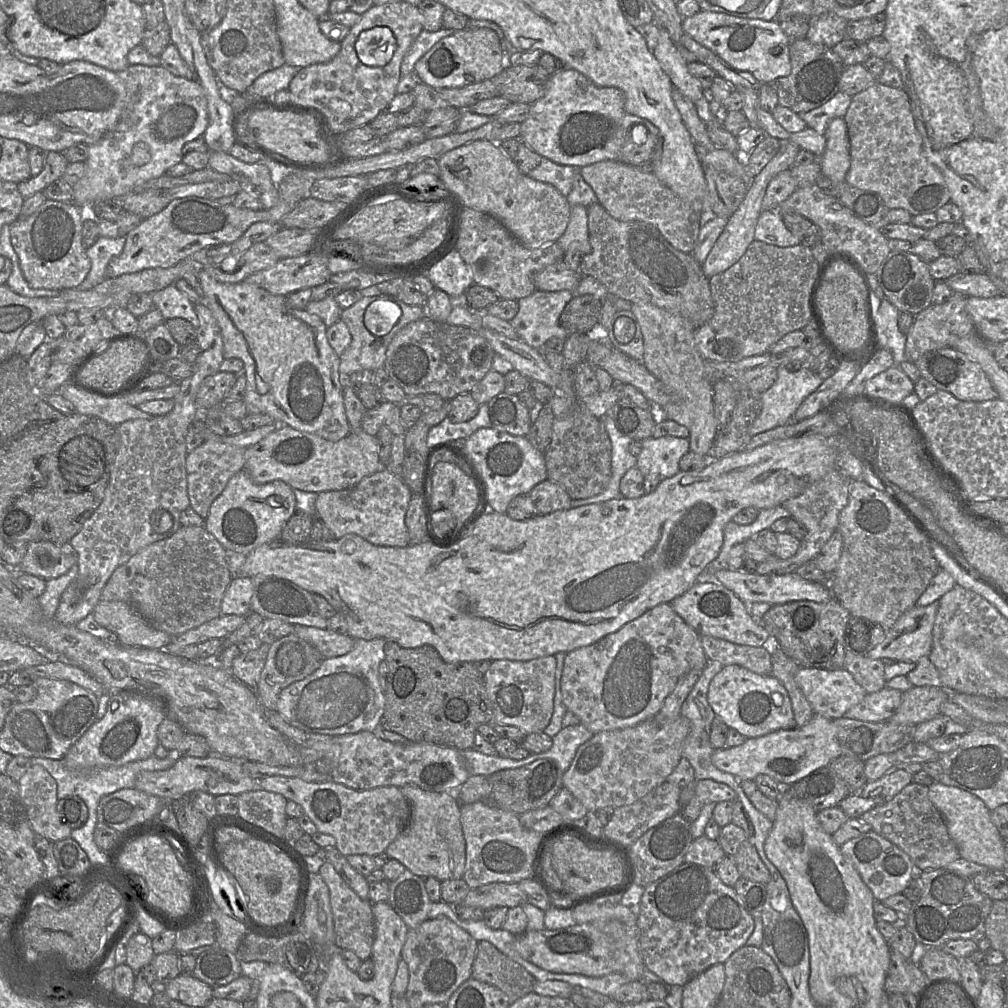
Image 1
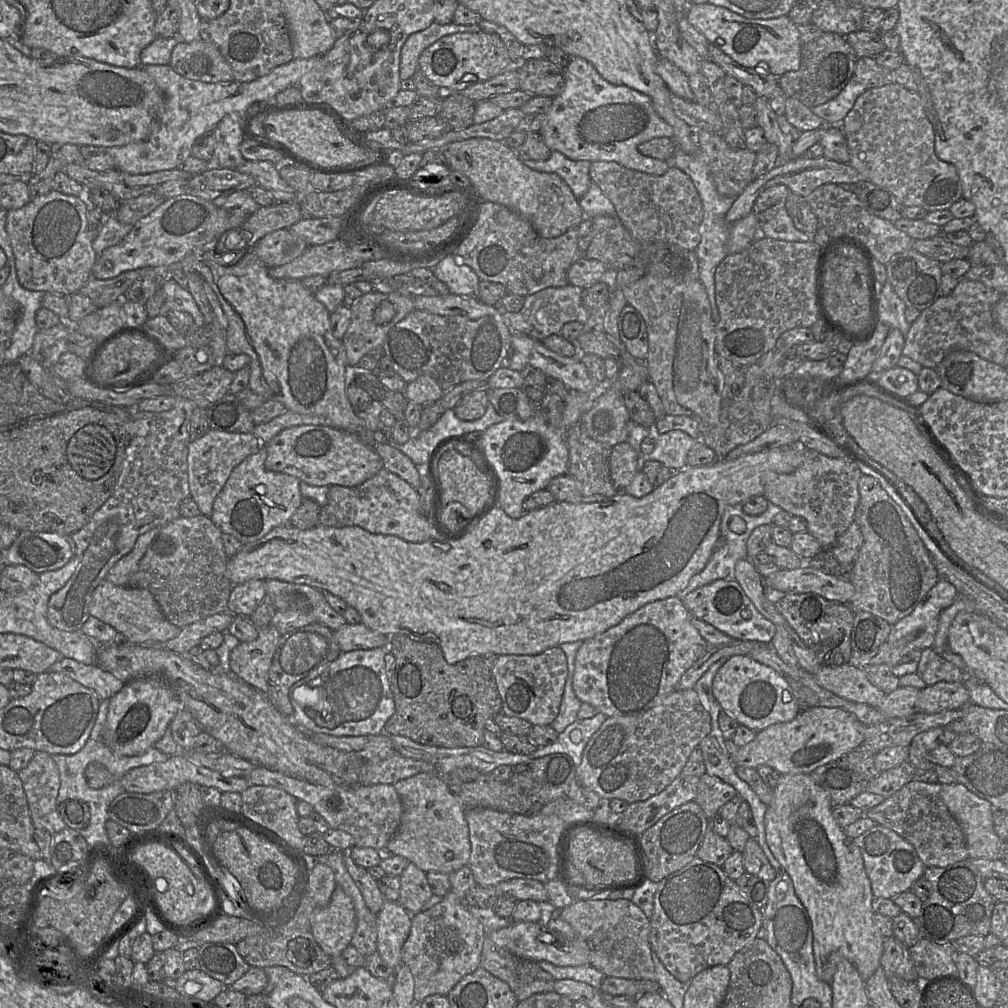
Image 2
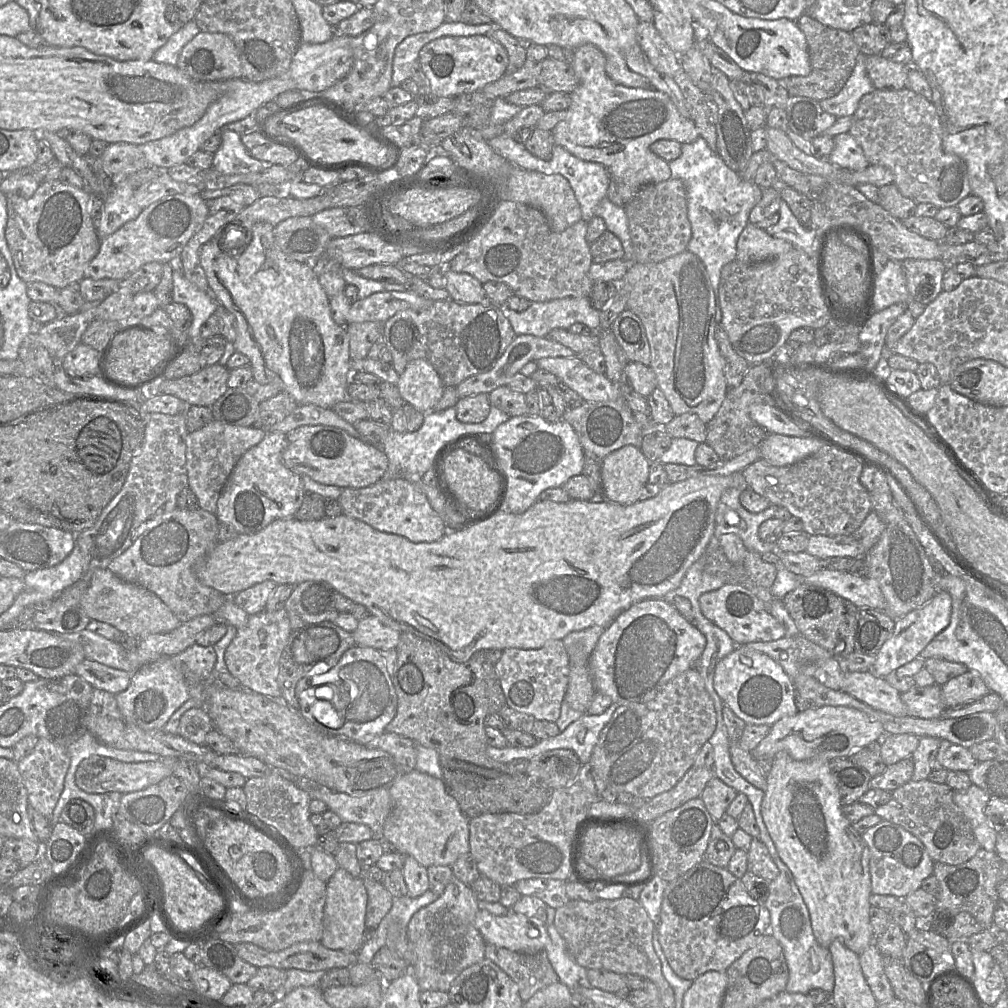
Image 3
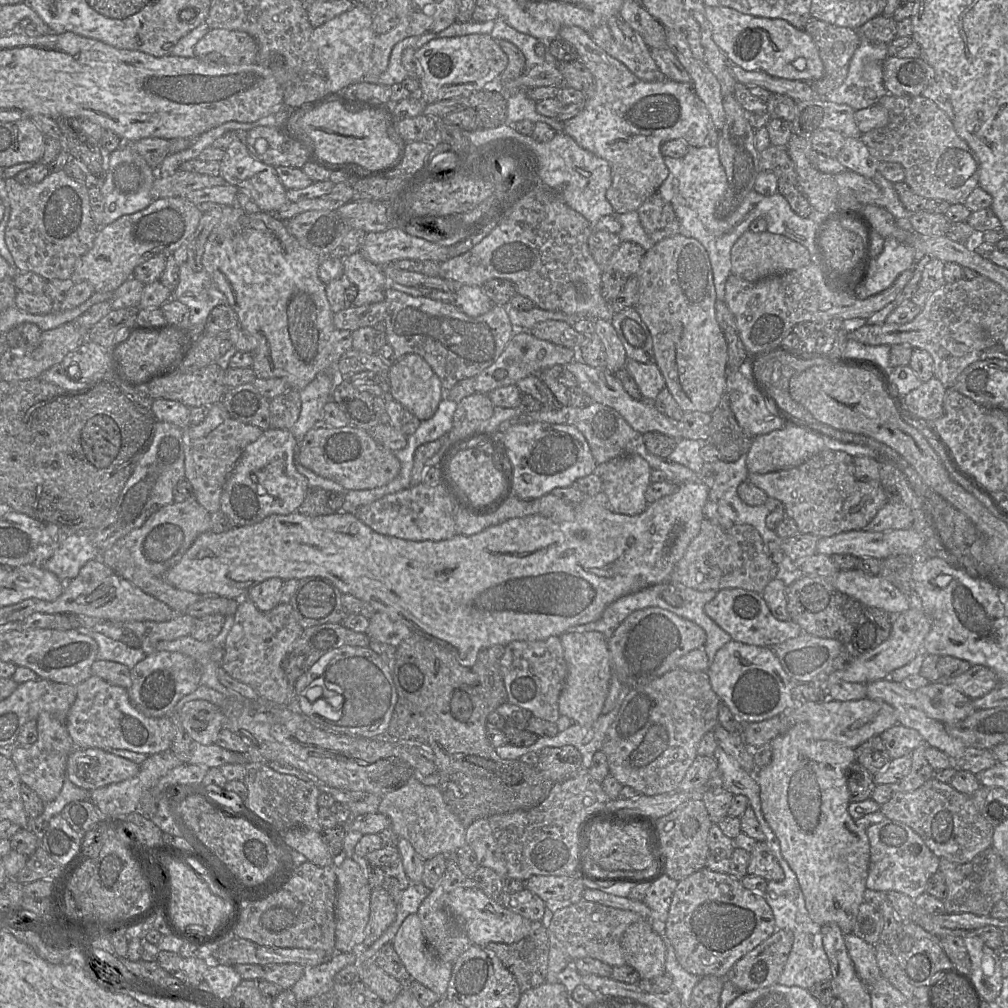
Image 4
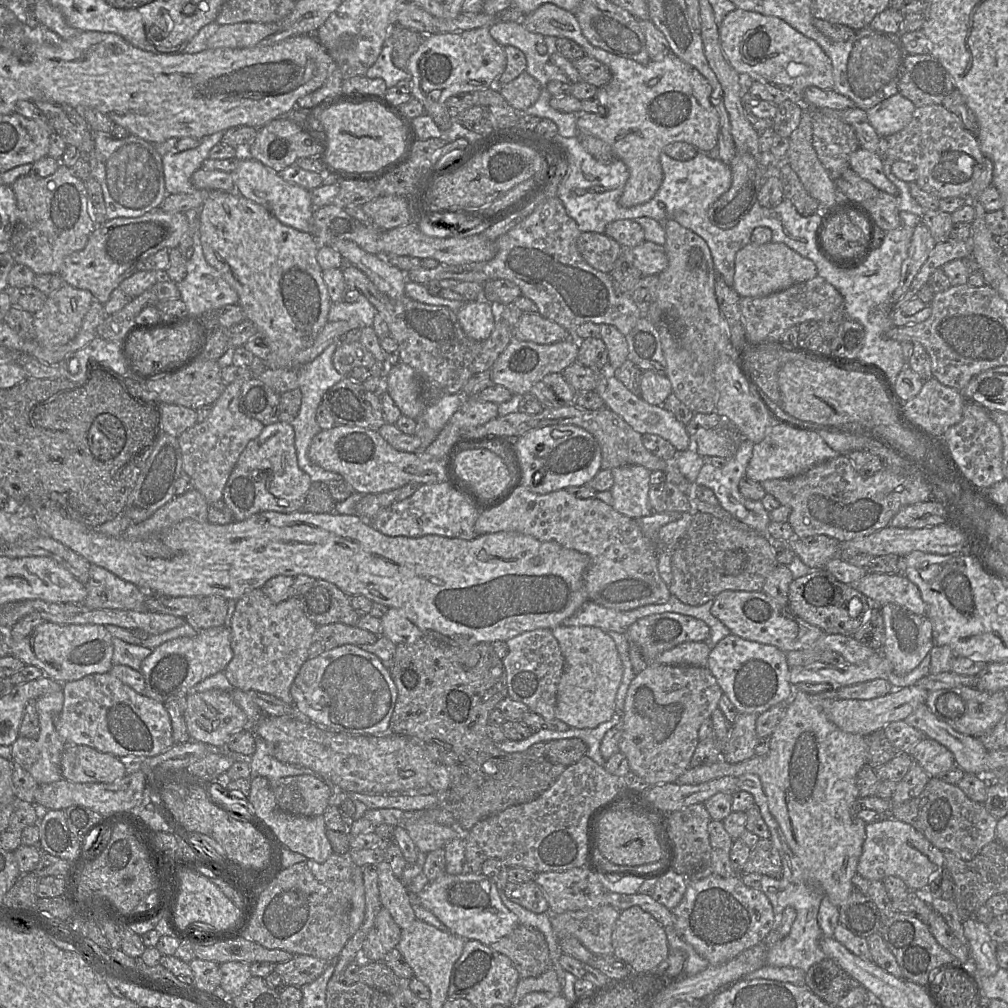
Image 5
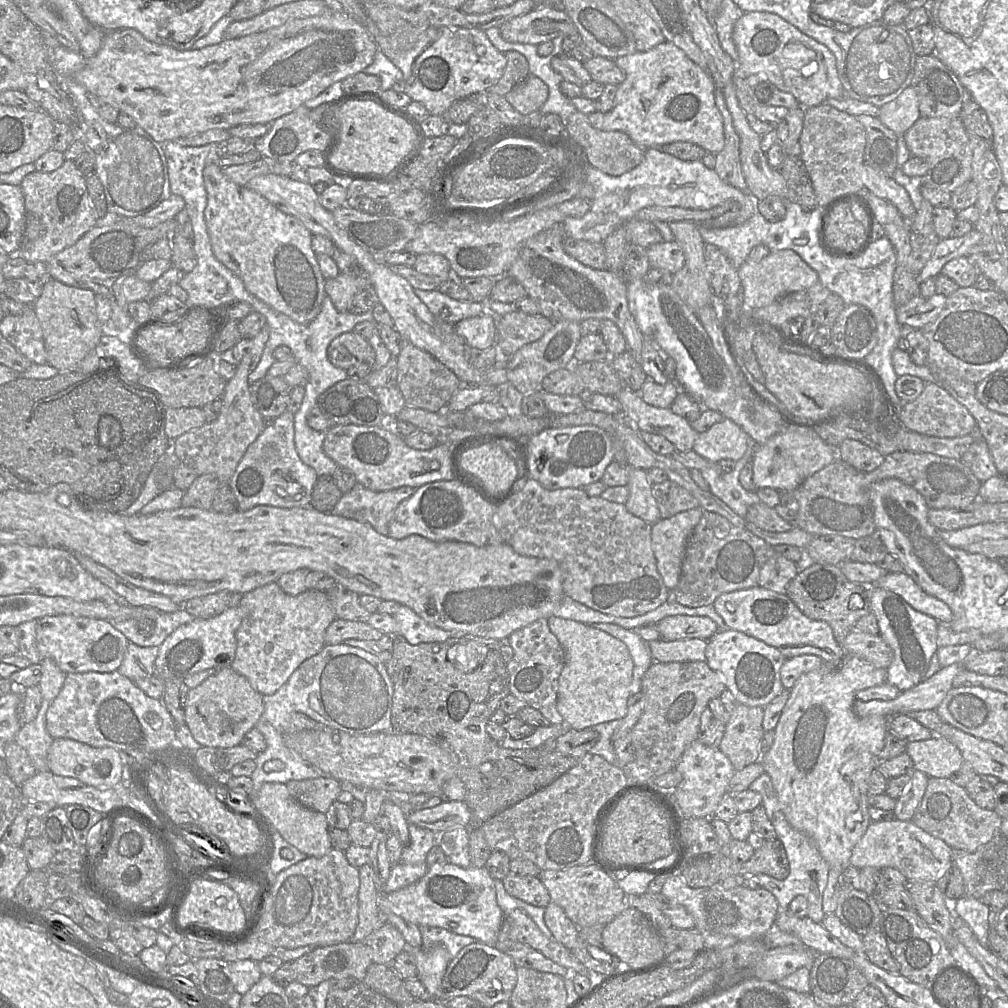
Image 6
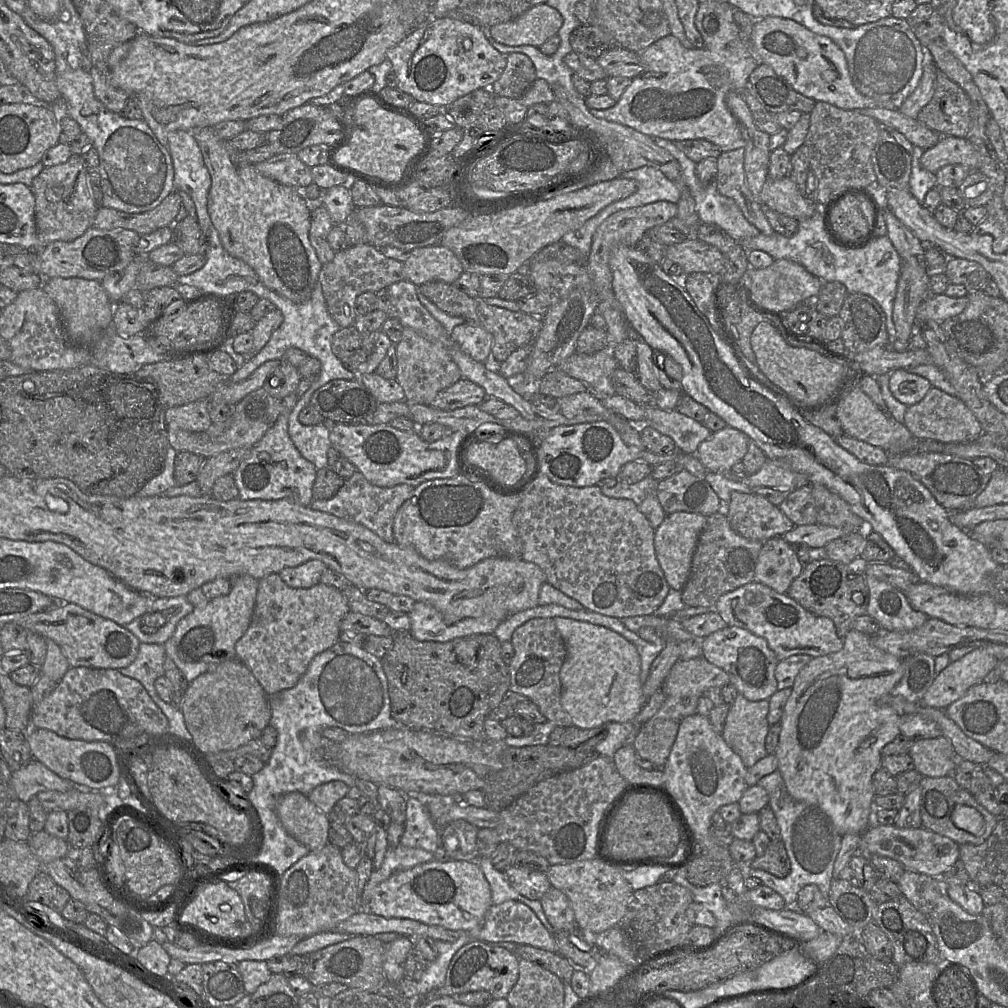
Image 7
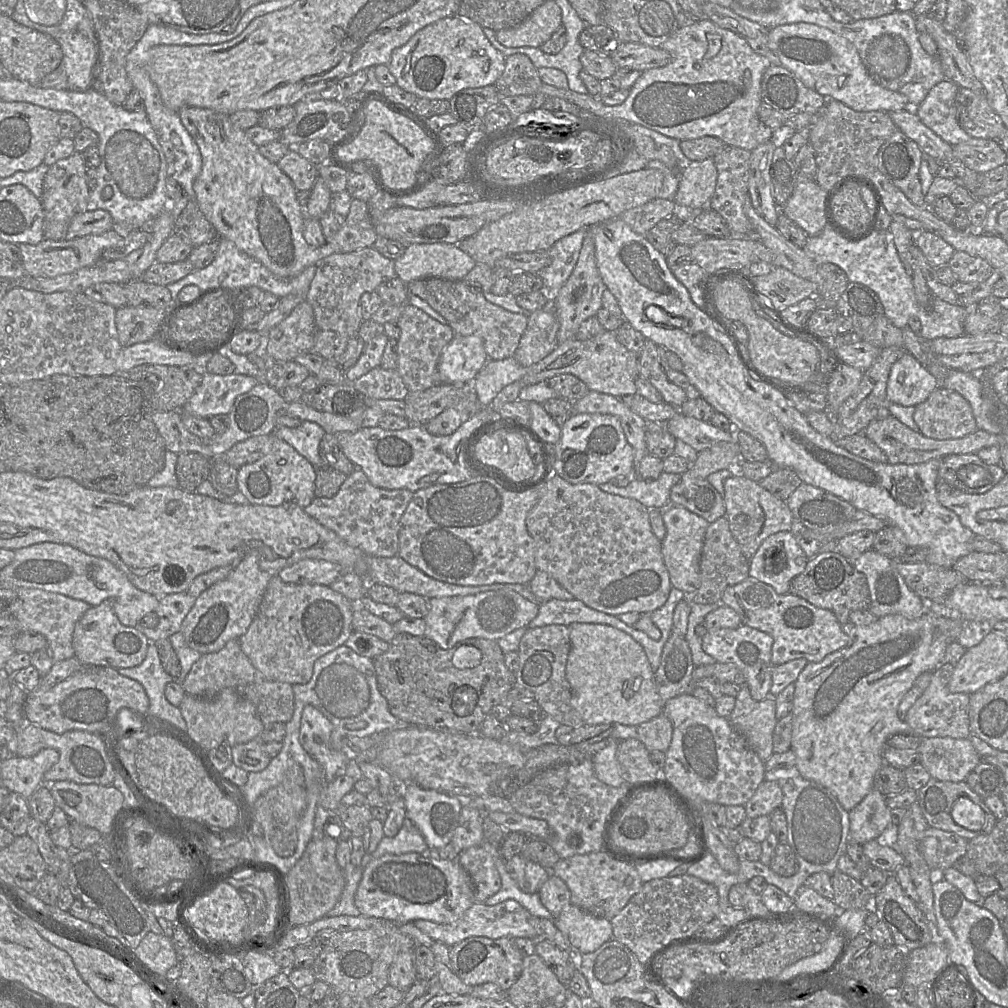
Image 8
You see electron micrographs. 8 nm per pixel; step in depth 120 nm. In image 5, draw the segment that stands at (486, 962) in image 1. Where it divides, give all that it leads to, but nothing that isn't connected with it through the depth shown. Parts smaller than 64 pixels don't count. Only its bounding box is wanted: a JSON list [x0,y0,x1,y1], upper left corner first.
[490,924,552,978]

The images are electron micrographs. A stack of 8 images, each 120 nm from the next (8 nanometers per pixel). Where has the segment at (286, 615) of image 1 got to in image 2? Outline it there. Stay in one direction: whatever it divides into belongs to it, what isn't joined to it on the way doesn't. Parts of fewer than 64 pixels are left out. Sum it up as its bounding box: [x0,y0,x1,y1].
[264,579,346,631]

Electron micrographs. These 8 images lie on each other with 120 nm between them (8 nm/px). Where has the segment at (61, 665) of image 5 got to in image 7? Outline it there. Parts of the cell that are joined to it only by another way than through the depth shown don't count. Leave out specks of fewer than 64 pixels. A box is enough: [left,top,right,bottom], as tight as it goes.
[15,604,141,669]

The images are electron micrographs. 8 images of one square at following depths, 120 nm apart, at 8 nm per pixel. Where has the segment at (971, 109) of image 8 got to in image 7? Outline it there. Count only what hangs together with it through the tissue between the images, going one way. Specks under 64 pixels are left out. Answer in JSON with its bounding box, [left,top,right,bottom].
[917,70,971,138]

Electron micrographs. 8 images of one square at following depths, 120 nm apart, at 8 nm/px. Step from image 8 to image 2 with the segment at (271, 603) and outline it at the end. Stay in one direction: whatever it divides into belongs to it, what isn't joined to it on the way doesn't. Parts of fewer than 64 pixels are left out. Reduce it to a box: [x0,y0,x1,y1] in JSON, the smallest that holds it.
[230,626,281,695]

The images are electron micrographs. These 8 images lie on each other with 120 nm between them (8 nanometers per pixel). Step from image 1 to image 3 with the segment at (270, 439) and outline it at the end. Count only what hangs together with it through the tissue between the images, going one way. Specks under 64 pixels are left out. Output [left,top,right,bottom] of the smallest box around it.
[282,425,389,488]

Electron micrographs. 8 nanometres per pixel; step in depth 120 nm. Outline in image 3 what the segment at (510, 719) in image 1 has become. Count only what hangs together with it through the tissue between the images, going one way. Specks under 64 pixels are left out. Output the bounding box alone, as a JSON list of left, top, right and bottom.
[495,640,570,720]

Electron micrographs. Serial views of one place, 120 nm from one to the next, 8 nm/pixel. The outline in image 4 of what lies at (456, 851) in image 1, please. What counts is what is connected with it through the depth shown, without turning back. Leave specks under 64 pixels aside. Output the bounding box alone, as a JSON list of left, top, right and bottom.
[378,777,466,860]

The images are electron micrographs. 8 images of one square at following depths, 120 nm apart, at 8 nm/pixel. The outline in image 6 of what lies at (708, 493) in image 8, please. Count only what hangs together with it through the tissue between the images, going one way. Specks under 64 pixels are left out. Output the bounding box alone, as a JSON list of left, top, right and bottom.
[652,479,699,519]

